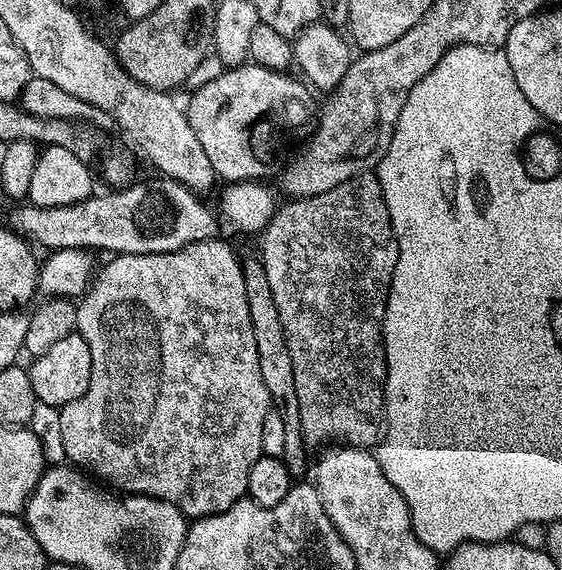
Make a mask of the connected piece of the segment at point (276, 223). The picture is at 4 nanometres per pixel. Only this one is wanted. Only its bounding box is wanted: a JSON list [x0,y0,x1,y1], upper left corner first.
[260,172,398,449]

